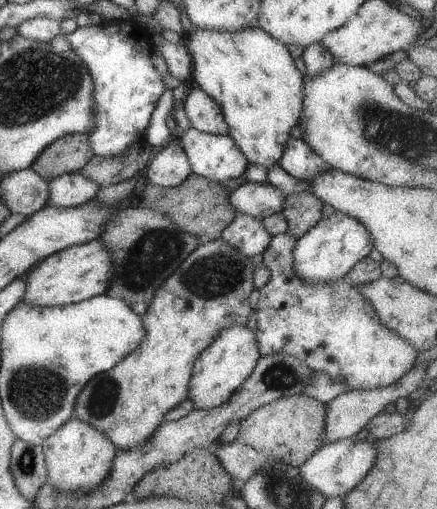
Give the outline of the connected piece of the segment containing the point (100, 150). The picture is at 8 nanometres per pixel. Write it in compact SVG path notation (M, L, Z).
M130 20L97 21L76 28L66 38L82 58L94 84L94 130L87 136L94 155L116 158L132 144L147 144L144 132L156 102L166 90L163 78L152 63L151 30Z

